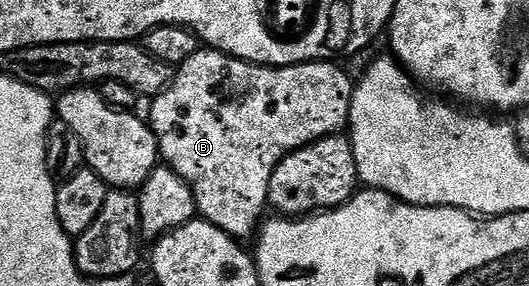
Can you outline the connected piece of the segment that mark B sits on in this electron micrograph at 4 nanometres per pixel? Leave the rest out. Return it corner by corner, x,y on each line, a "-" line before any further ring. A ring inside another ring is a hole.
207,47
197,49
194,55
190,55
190,59
186,59
186,63
179,65
175,70
172,82
151,102
152,117
150,116
150,124
152,133
156,136
159,160
167,168
173,169
188,184
196,200
197,214
203,220
214,223
214,227
226,231
230,236
237,239
245,239
244,237
248,236
251,238
257,232
258,226
265,216
265,214
263,215
264,209
269,208
268,188
270,187
270,175
274,173
274,167
288,153
298,151
323,137
337,136
343,130
340,128
345,128
348,125
354,81
343,68
340,70
338,66
339,64
330,61
304,61
301,65
255,65
249,61
243,61

